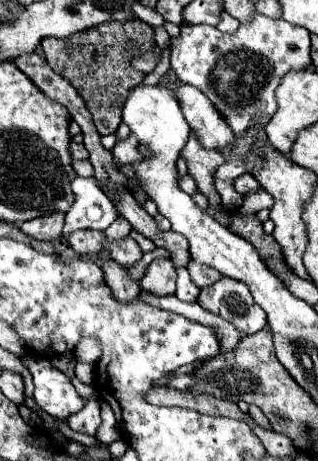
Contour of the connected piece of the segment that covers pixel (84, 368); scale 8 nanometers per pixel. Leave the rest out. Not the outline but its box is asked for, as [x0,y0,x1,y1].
[76,363,94,385]

